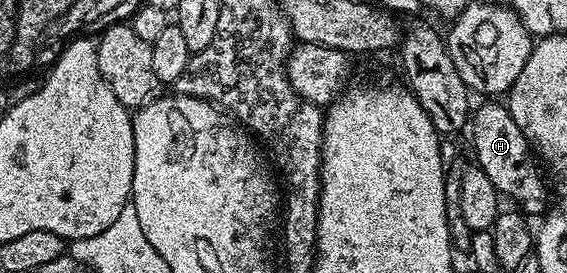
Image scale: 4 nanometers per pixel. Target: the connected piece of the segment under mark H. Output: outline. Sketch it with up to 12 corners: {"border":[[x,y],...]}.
{"border":[[499,101],[469,119],[474,162],[528,217],[548,210],[525,133]]}

